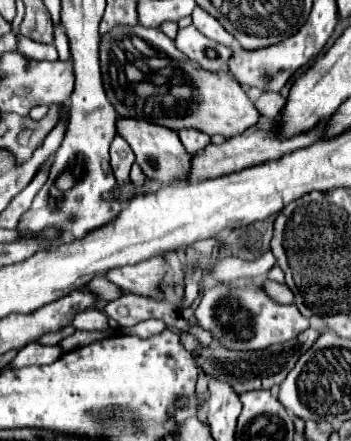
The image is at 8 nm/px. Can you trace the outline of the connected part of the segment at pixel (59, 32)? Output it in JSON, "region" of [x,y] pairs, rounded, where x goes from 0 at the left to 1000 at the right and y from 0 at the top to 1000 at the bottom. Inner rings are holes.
{"region":[[[165,59],[165,63],[160,63],[154,86],[160,86],[160,91],[154,91],[154,104],[160,104],[165,122],[171,122],[171,136],[194,136],[202,122],[194,118],[194,86],[188,86],[188,77],[182,77],[177,59]]]}

